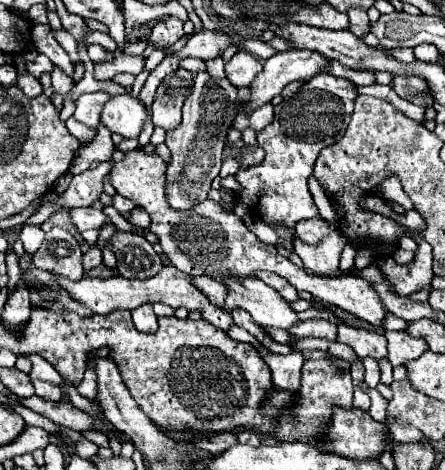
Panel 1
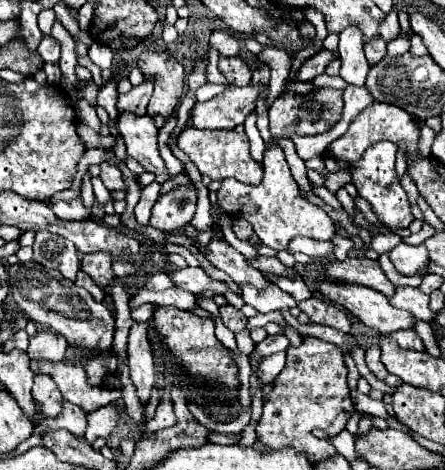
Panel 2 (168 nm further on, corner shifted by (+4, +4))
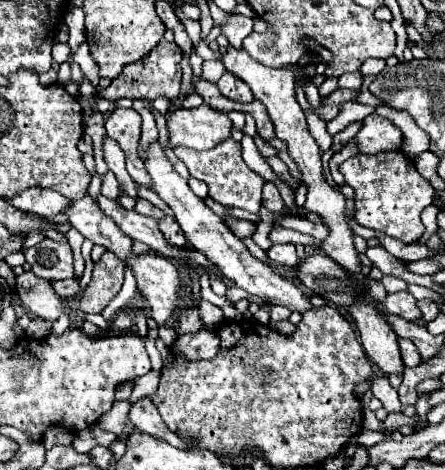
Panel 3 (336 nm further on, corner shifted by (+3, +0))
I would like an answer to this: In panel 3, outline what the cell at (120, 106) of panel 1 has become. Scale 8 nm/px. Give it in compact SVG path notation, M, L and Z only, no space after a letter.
M159 141L149 143L149 147L145 149L147 159L145 159L145 169L151 177L151 189L173 209L177 223L181 225L187 241L201 253L205 253L211 261L215 261L215 265L219 267L219 271L223 275L227 275L229 279L233 279L237 283L237 287L245 289L247 293L269 301L269 303L277 303L283 307L289 307L291 311L299 311L305 313L305 309L311 309L309 299L303 295L301 289L297 289L291 281L283 279L281 275L277 275L269 265L261 263L259 259L255 259L249 249L243 245L243 241L239 237L233 235L233 231L225 225L225 221L221 217L217 217L205 203L201 197L197 197L189 185L187 179L183 179L179 173L173 171L169 159L165 157Z

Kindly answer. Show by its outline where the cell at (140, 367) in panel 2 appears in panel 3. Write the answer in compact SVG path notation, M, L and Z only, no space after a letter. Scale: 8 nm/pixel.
M141 397L133 403L131 407L131 413L129 413L129 419L131 423L143 431L143 433L149 433L161 441L167 441L169 445L173 447L179 447L179 449L189 449L189 447L195 447L197 441L195 439L183 439L179 437L175 431L171 431L165 421L161 419L157 407L153 405L153 401L149 397Z

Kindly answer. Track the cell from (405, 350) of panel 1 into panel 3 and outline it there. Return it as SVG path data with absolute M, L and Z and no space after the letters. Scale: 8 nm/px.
M399 339L399 347L401 347L401 357L405 361L405 367L415 367L421 361L421 355L417 353L417 347L413 341Z

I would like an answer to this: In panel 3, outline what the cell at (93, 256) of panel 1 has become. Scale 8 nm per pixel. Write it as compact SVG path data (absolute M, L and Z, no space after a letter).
M105 251L95 263L93 279L81 297L83 313L101 313L109 301L121 291L123 285L123 261L111 251Z

